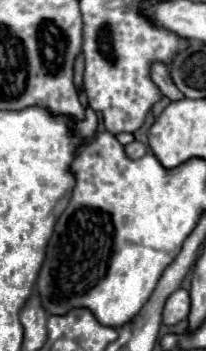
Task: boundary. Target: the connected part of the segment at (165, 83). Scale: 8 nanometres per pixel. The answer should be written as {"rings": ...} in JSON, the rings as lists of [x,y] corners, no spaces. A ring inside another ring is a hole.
{"rings":[[[154,64],[154,66],[150,68],[150,76],[152,76],[154,84],[162,90],[162,94],[164,94],[168,100],[176,102],[176,100],[182,100],[182,98],[184,98],[184,94],[174,86],[174,82],[172,82],[172,78],[170,78],[170,72],[168,72],[168,68],[166,68],[164,64]]]}

